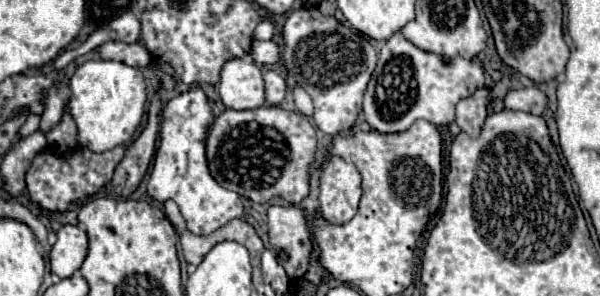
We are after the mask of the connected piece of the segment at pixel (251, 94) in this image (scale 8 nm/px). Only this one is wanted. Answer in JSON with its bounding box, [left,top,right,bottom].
[220,59,264,109]

